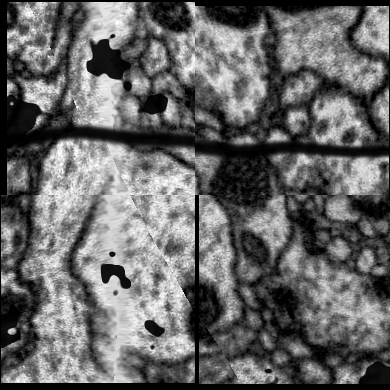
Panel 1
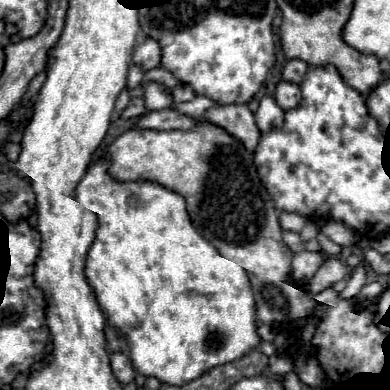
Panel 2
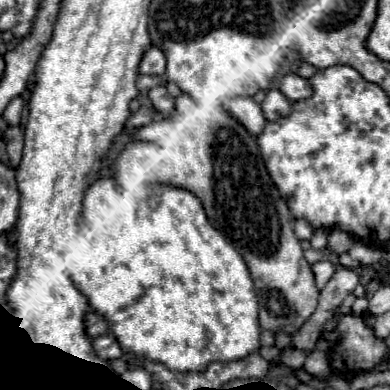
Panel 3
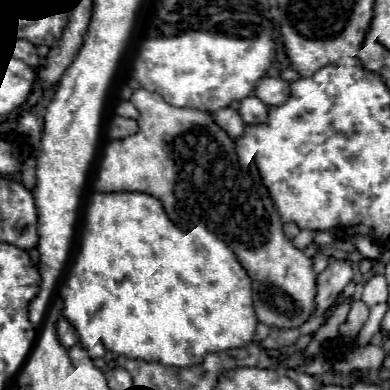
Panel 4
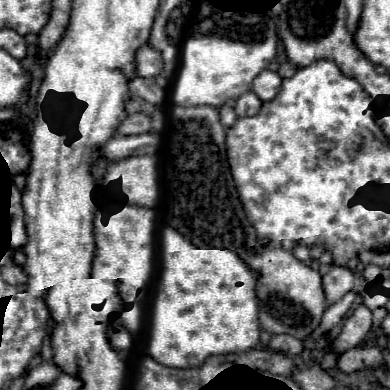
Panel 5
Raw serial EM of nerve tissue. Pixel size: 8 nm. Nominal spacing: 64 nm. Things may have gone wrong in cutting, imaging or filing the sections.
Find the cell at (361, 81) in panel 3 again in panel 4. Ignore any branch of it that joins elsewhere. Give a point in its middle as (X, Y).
(334, 158)

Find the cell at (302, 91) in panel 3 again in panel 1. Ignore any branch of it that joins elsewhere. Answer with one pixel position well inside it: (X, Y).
(297, 121)

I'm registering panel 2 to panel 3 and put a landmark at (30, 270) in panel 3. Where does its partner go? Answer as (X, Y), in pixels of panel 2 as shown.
(54, 262)

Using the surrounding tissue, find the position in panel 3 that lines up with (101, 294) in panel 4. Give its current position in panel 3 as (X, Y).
(131, 289)

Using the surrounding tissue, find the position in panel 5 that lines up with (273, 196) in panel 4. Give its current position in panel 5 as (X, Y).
(250, 205)

